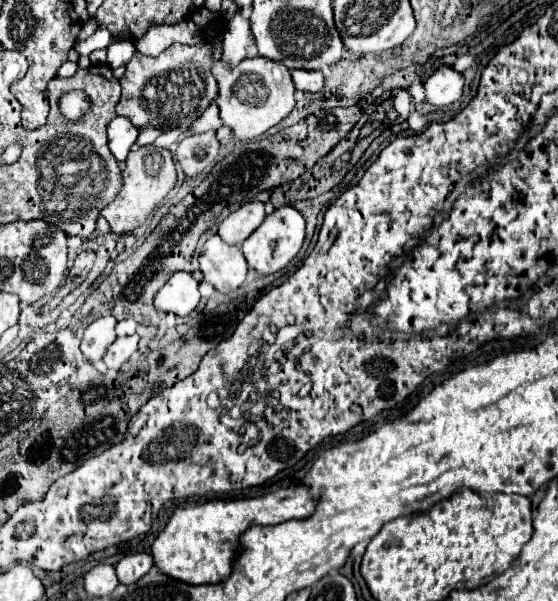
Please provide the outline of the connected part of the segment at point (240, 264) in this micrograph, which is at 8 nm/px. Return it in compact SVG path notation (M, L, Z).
M217 234L203 244L199 266L205 282L225 294L237 290L247 276L247 262L241 248L225 244Z

